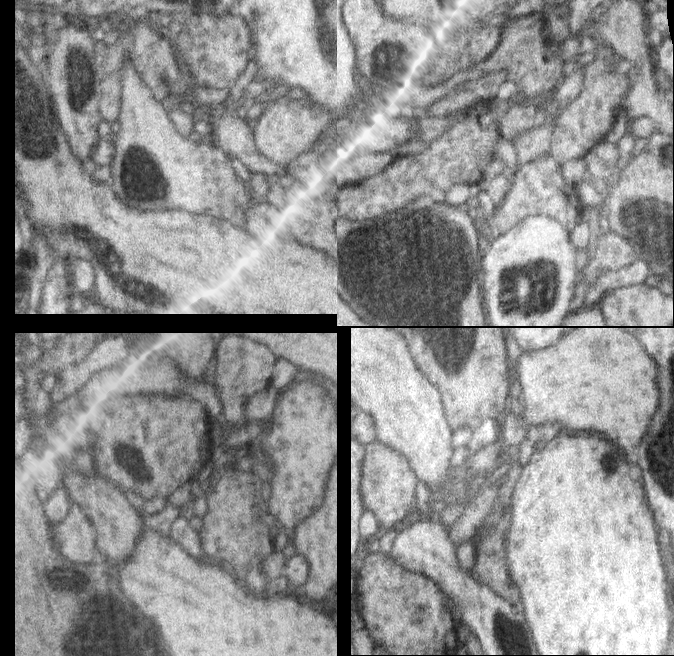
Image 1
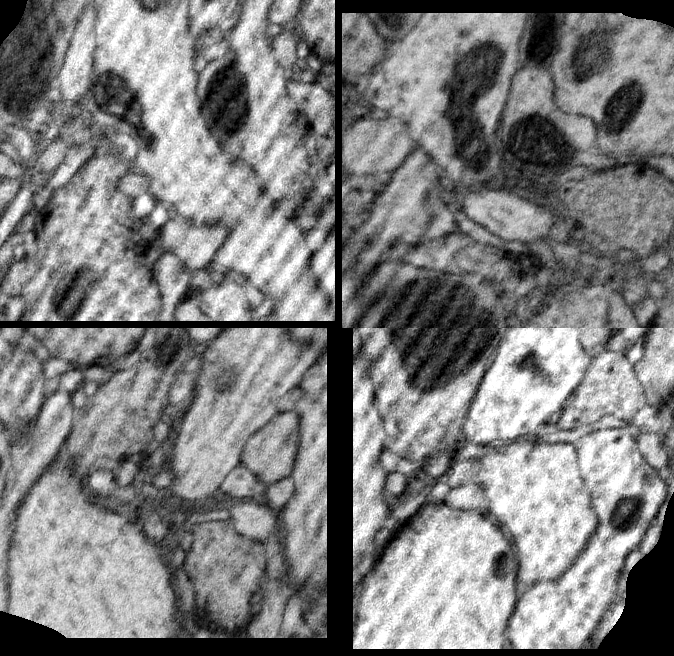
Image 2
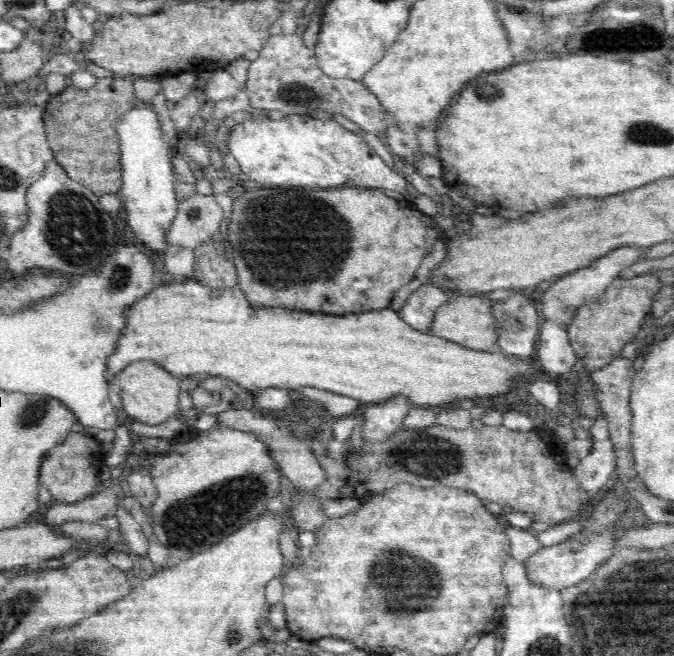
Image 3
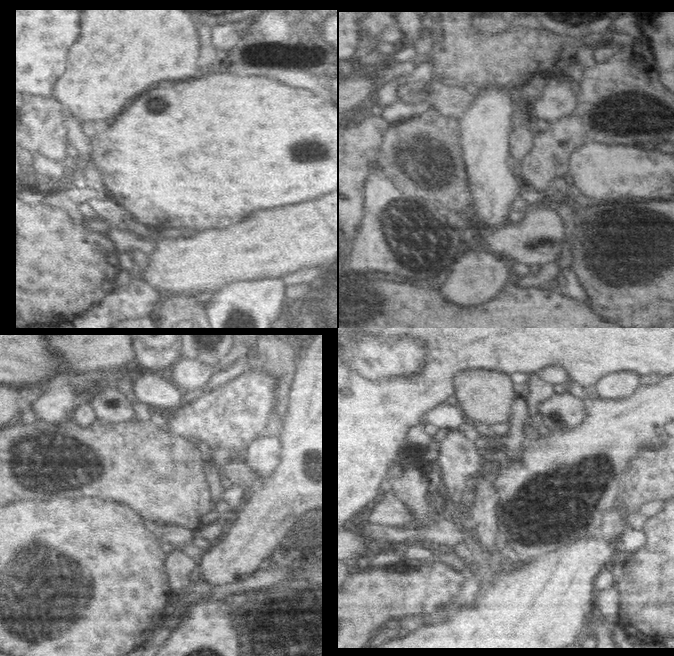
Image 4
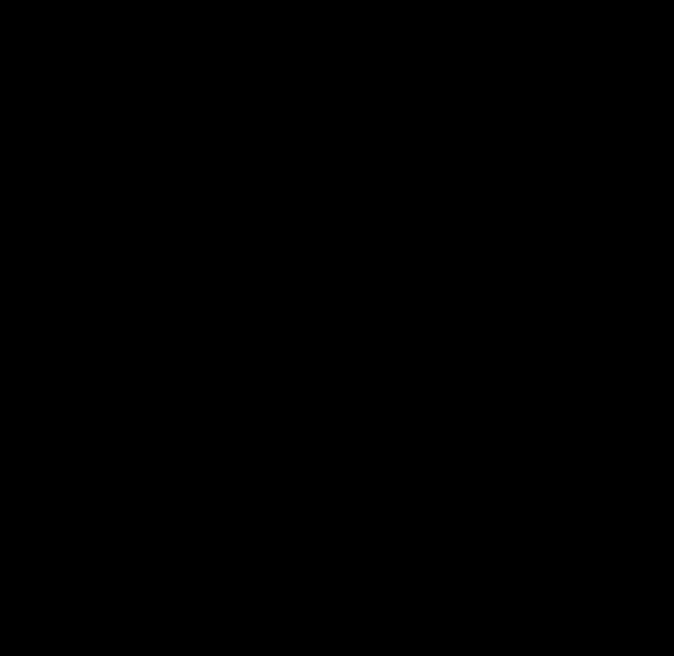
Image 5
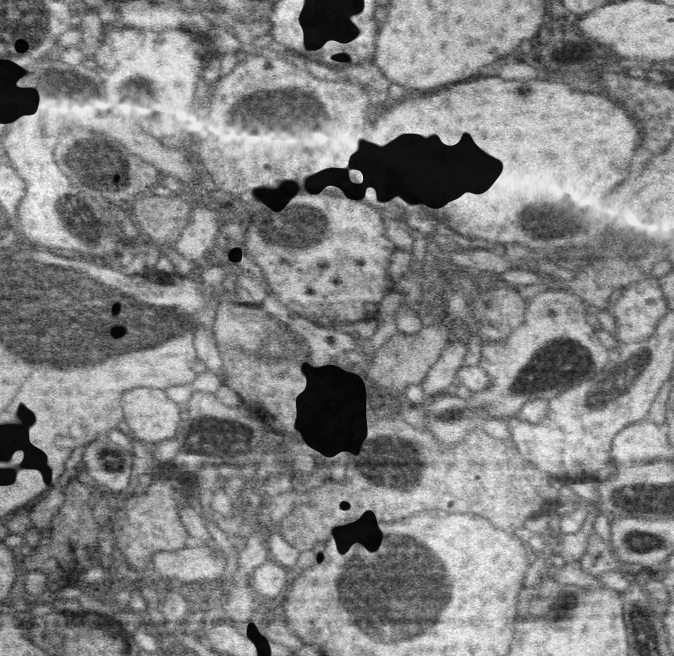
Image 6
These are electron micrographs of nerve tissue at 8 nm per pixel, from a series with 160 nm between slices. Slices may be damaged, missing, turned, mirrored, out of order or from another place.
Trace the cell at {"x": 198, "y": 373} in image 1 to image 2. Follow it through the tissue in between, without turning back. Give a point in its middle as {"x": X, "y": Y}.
{"x": 194, "y": 248}

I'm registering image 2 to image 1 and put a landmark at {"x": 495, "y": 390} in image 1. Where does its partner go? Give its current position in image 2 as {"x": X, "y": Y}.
{"x": 437, "y": 451}

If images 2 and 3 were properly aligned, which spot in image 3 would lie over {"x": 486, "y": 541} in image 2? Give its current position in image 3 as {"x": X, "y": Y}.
{"x": 479, "y": 112}

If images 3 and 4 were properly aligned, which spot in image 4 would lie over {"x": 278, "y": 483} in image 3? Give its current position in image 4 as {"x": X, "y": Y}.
{"x": 615, "y": 475}

